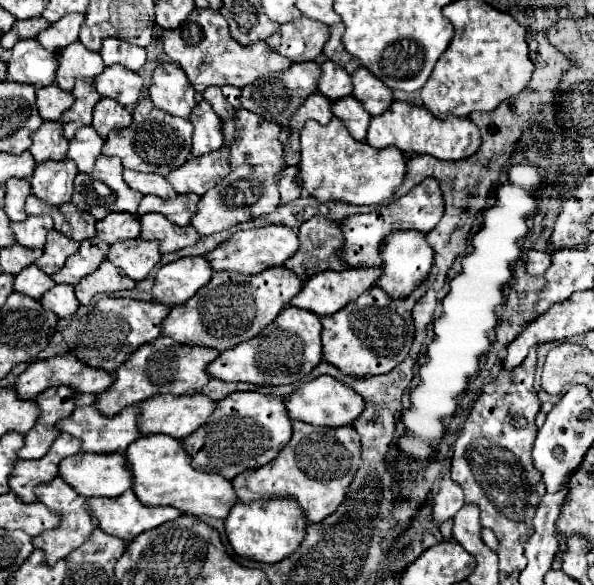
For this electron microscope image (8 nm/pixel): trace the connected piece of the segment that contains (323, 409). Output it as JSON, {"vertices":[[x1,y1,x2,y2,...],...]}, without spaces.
{"vertices":[[319,376,303,384,287,398,285,404,293,420,303,420,313,426,347,426,353,424,353,420,363,412,363,396,333,376]]}

